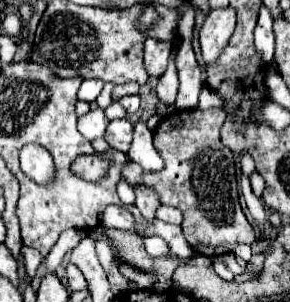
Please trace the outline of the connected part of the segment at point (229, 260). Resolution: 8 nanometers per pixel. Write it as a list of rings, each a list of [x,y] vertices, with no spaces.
[[[226,253],[226,255],[218,255],[218,257],[214,257],[214,261],[222,261],[234,275],[244,275],[246,273],[246,269],[244,267],[240,267],[238,263],[236,263],[236,257],[234,257],[234,253]]]

